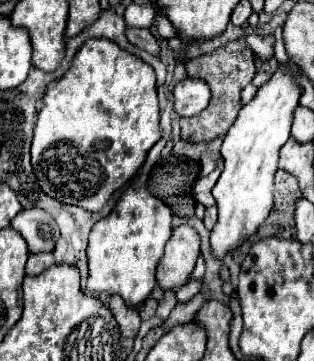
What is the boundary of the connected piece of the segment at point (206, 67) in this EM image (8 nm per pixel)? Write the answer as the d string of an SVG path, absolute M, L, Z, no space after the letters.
M229 42L229 44L213 50L211 54L203 54L203 56L189 60L189 64L185 68L187 68L189 76L201 76L209 84L213 96L211 96L209 106L203 112L199 112L193 118L181 118L183 138L191 140L191 142L205 142L205 140L213 140L217 136L223 136L227 132L227 128L231 128L231 124L235 122L237 112L241 110L241 106L239 106L241 88L247 86L255 74L253 50L247 48L245 44Z

